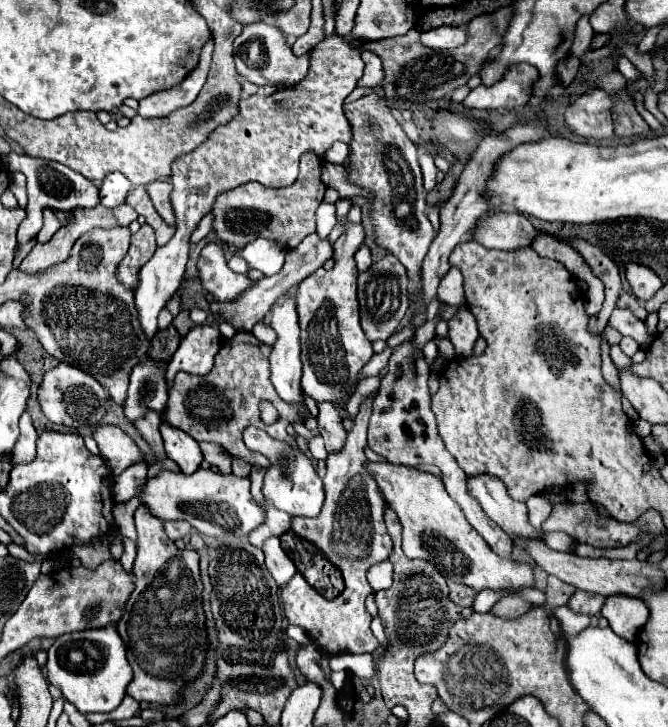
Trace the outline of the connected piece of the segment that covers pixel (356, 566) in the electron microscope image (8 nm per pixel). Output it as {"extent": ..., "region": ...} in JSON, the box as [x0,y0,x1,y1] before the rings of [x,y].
{"extent":[282,393,392,655],"region":[[[368,393],[354,417],[354,425],[348,431],[346,443],[340,451],[330,453],[326,459],[326,477],[324,477],[324,491],[326,501],[316,519],[306,517],[292,517],[290,531],[296,531],[300,539],[308,539],[308,543],[316,543],[324,557],[336,565],[336,569],[344,577],[344,591],[336,599],[326,599],[314,587],[306,583],[306,579],[296,573],[282,591],[284,601],[284,615],[288,623],[298,625],[302,629],[316,631],[316,645],[326,655],[340,655],[340,653],[372,653],[378,647],[376,637],[370,631],[372,617],[368,615],[364,601],[372,591],[366,573],[374,563],[388,561],[392,551],[392,539],[384,527],[384,499],[378,493],[374,479],[362,467],[366,461],[364,447],[366,447],[366,429],[368,429],[368,415],[372,415],[372,393]]]}

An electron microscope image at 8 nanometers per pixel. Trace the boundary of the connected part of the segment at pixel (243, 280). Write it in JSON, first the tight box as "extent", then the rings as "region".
{"extent":[198,243,252,301],"region":[[[208,243],[202,249],[198,273],[204,289],[218,301],[232,301],[252,285],[248,275],[238,275],[228,267],[224,251],[218,243]]]}

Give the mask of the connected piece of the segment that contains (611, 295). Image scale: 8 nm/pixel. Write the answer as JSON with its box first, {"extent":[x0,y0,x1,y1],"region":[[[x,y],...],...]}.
{"extent":[572,239,622,333],"region":[[[572,239],[572,245],[584,255],[586,263],[590,265],[592,273],[604,283],[604,293],[606,293],[606,299],[604,299],[604,305],[602,305],[602,311],[598,315],[592,315],[590,317],[590,331],[594,333],[600,333],[612,313],[612,309],[616,307],[616,301],[620,297],[620,289],[622,289],[622,279],[620,279],[620,269],[616,265],[616,261],[606,255],[600,247],[596,245],[590,245],[588,241],[584,239]]]}

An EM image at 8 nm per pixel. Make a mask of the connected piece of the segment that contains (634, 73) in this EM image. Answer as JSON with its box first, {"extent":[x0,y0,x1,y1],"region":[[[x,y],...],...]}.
{"extent":[616,57,638,81],"region":[[[620,57],[620,59],[618,59],[616,69],[618,69],[618,71],[620,71],[628,81],[634,81],[634,79],[638,77],[638,69],[636,69],[636,67],[626,59],[626,57]]]}

